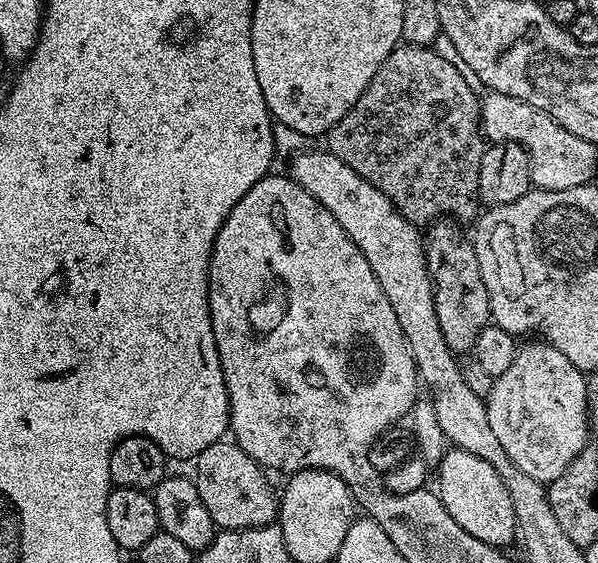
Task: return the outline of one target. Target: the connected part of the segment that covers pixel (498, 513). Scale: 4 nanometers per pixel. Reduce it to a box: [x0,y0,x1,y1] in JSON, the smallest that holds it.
[437,447,516,547]

